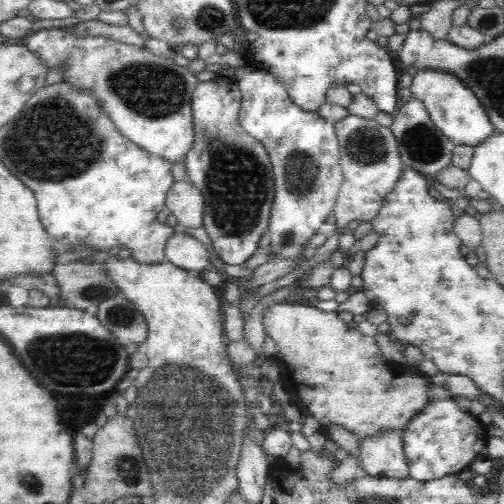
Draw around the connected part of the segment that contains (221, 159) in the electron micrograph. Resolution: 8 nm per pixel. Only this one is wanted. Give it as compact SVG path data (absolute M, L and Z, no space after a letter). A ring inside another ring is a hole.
M215 77L214 80L208 80L208 82L199 81L195 88L192 98L192 110L193 110L193 123L195 132L195 141L193 147L189 150L189 153L185 158L185 166L187 170L186 180L190 181L204 199L203 208L203 227L207 232L207 235L212 239L213 249L223 258L223 261L228 265L240 266L256 252L258 244L260 244L260 238L262 234L269 230L269 220L271 217L271 208L275 199L275 186L273 185L273 170L268 158L266 149L262 146L260 141L257 141L254 137L251 137L248 133L242 130L239 123L239 111L242 105L242 92L239 88L237 77Z

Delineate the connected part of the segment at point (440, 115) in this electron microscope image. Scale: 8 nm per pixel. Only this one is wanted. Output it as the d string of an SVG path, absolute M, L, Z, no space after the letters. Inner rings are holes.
M430 69L418 71L413 75L410 89L411 99L420 100L425 105L436 128L440 129L454 146L478 146L495 130L474 93L464 86L464 82L456 75Z

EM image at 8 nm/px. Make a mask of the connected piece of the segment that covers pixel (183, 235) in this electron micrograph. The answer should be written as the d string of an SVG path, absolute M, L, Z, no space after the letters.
M186 232L173 233L168 239L165 255L174 266L185 271L197 273L209 268L209 256L204 245Z

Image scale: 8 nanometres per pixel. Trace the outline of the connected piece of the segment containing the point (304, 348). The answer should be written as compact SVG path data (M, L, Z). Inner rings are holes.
M294 302L294 303L277 303L270 306L266 311L263 311L262 325L267 337L278 345L280 350L276 357L276 360L280 363L280 380L283 382L283 386L295 396L295 404L304 410L305 413L313 414L318 418L321 424L339 424L348 429L350 433L354 433L356 437L362 439L363 437L373 436L381 431L387 432L388 430L400 431L406 426L406 422L412 418L413 413L418 412L420 408L424 408L424 404L428 404L430 401L430 395L428 395L428 383L423 378L422 373L410 372L408 367L404 367L401 364L395 363L382 356L376 340L370 336L363 336L358 329L349 330L347 324L342 322L338 318L335 312L322 312L318 310L309 302Z

